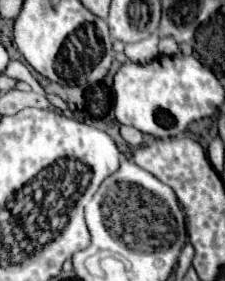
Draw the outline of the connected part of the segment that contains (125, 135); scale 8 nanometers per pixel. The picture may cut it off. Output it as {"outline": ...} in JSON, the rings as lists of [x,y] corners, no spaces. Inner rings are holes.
{"outline":[[[122,125],[122,127],[120,127],[120,135],[122,135],[122,139],[124,139],[128,145],[134,145],[134,147],[140,147],[140,145],[144,143],[144,135],[142,135],[136,127]]]}

